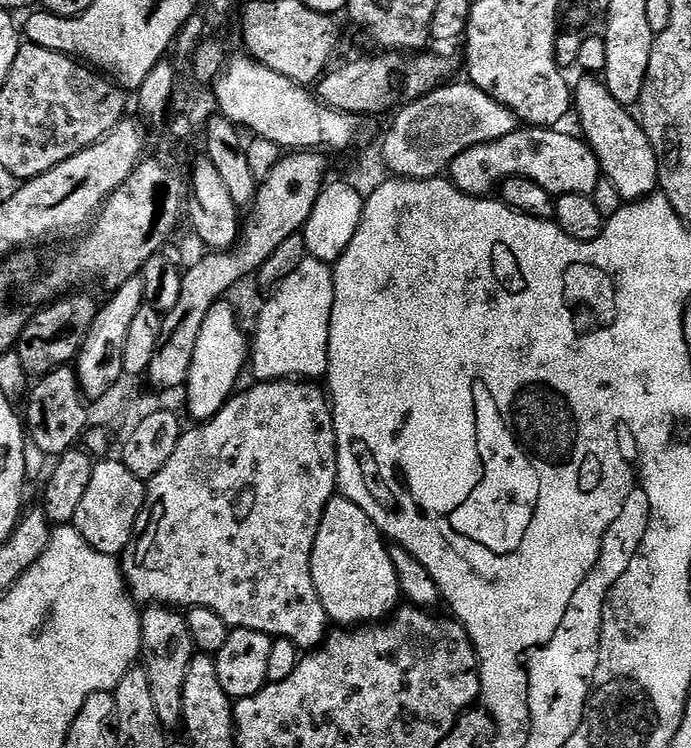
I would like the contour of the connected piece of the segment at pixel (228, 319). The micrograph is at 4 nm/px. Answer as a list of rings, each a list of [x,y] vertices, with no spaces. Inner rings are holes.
[[[217,302],[210,306],[210,314],[206,314],[206,322],[202,322],[202,330],[198,333],[198,346],[194,346],[194,362],[190,362],[186,383],[188,390],[188,412],[193,421],[208,420],[227,400],[231,400],[237,391],[236,383],[240,375],[246,372],[250,360],[250,340],[245,329],[236,319],[236,314],[227,302]]]

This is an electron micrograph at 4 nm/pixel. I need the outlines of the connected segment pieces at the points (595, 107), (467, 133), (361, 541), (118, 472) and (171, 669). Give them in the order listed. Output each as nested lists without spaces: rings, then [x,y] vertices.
[[[584,78],[580,85],[575,85],[574,116],[580,119],[579,131],[598,158],[603,179],[613,184],[624,202],[643,200],[653,195],[660,183],[658,158],[650,146],[650,138],[646,138],[639,119],[628,112],[631,111],[619,104],[614,94],[610,94],[603,79]]]
[[[470,82],[463,83],[438,86],[422,98],[405,104],[391,117],[392,125],[384,136],[382,164],[388,172],[392,171],[389,173],[393,177],[406,180],[437,179],[447,173],[458,154],[479,144],[503,141],[504,136],[511,137],[517,131],[518,121],[510,109]]]
[[[339,494],[332,497],[332,501],[326,506],[322,514],[322,522],[318,526],[318,538],[314,538],[314,550],[312,551],[312,577],[314,578],[314,590],[318,590],[318,598],[326,610],[329,621],[336,626],[364,626],[369,622],[380,622],[392,615],[401,603],[402,597],[400,587],[398,586],[398,574],[394,574],[394,562],[388,553],[389,545],[386,543],[386,537],[380,531],[379,526],[362,509],[354,506],[345,496]]]
[[[119,459],[96,462],[94,463],[94,474],[90,474],[90,486],[82,498],[82,506],[78,506],[74,526],[94,550],[98,550],[107,556],[123,557],[129,542],[136,534],[136,523],[138,522],[138,514],[144,505],[145,491],[145,481],[139,480],[134,474],[130,474],[130,470],[126,470],[126,466]]]
[[[148,606],[140,612],[140,625],[140,660],[146,670],[146,678],[150,678],[150,695],[154,701],[154,710],[158,710],[158,718],[165,729],[179,729],[184,719],[182,686],[186,686],[186,670],[194,655],[188,617],[183,611],[171,606]]]

